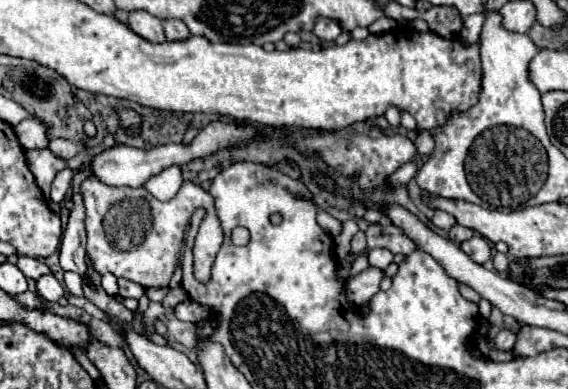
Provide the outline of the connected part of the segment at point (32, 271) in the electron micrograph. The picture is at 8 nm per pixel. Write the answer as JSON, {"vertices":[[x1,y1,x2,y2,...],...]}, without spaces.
{"vertices":[[20,256,18,268,24,272,26,278,34,278,34,280,38,280,44,274,52,274,52,270,42,260,36,260,36,258,30,258,30,256]]}

